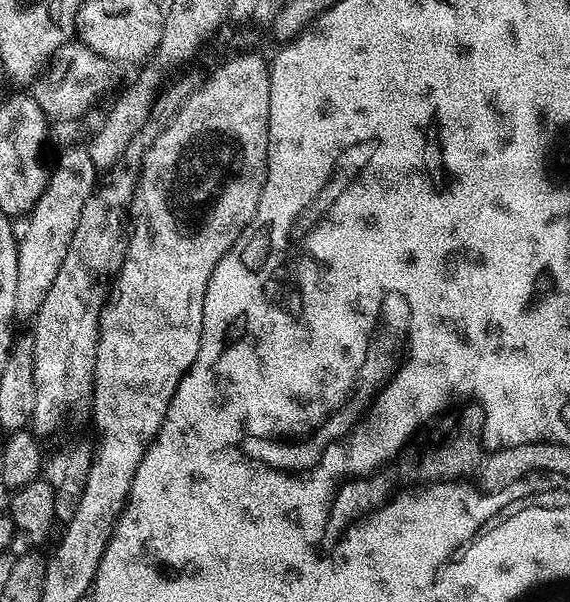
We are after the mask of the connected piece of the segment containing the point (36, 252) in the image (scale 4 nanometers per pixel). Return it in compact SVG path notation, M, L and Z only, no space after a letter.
M86 144L71 145L55 161L55 170L50 170L47 186L34 198L35 210L27 225L27 238L19 246L19 270L17 271L17 306L20 310L34 311L45 299L53 279L65 257L67 245L77 227L78 216L85 201L97 184L97 167Z

